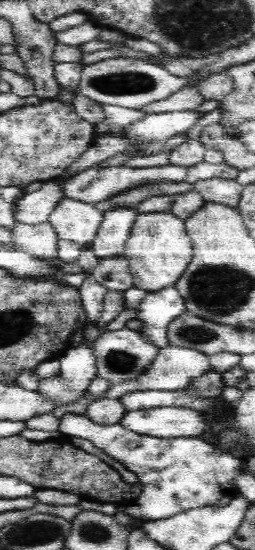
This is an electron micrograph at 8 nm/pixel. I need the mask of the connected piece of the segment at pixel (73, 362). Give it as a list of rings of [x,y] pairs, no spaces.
[[[72,345],[59,359],[62,378],[41,380],[38,391],[70,404],[84,392],[91,378],[96,375],[96,363],[88,345]]]

